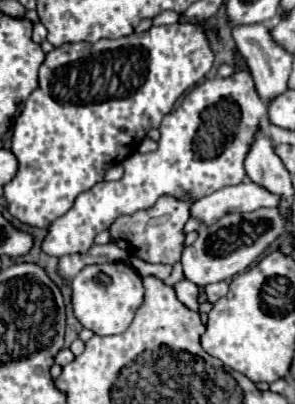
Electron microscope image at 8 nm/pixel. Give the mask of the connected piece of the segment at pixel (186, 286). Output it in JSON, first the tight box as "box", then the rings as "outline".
{"box":[173,280,199,310],"outline":[[[181,280],[177,284],[173,284],[177,300],[183,302],[189,310],[197,310],[199,308],[199,286],[195,286],[189,280]]]}

